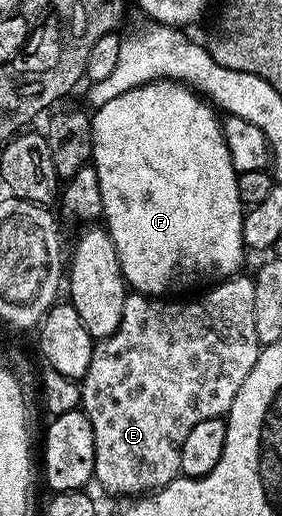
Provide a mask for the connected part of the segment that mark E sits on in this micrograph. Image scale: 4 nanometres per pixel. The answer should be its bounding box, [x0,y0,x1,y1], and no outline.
[80,274,260,498]

